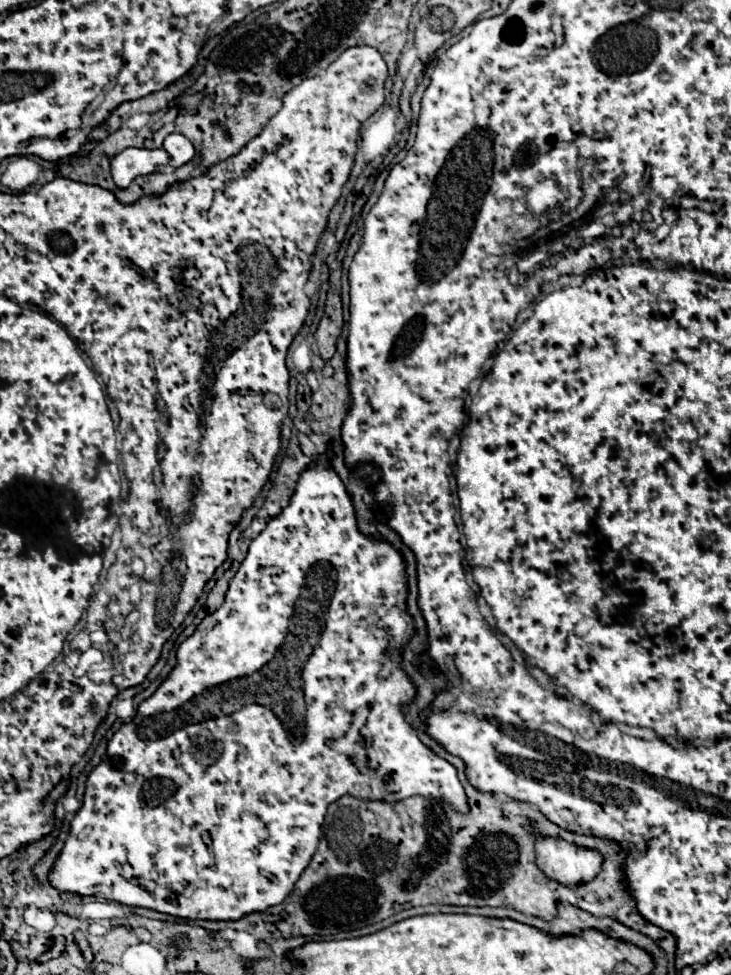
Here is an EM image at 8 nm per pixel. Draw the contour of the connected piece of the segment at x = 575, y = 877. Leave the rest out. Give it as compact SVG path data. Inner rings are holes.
M536 829L534 837L534 853L536 865L550 877L552 881L568 887L576 887L592 881L604 863L604 857L596 849L578 847L560 837L544 837Z

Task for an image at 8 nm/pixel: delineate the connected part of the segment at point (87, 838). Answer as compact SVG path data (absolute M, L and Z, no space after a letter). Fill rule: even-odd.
M326 451L326 453L318 455L318 459L308 469L304 469L300 473L300 479L290 497L290 503L282 509L280 515L276 515L268 521L266 529L256 539L252 539L246 559L242 561L236 575L230 579L224 605L220 609L216 609L212 615L206 615L202 619L202 623L196 627L196 631L186 641L180 643L180 647L176 651L176 667L162 681L162 685L152 693L152 697L144 699L138 705L134 721L124 723L114 733L114 737L108 741L108 749L106 749L108 757L104 757L88 775L82 807L70 821L68 839L48 873L50 885L56 887L58 891L104 897L110 901L118 901L122 905L148 907L148 909L168 913L174 917L184 917L184 919L236 921L248 913L266 911L268 907L282 903L290 895L290 891L294 889L294 883L302 875L302 871L308 867L308 863L318 847L320 827L324 823L328 805L338 801L344 795L360 797L360 789L368 786L376 798L387 801L392 798L394 801L400 801L406 797L412 797L412 795L422 795L422 797L444 801L458 813L470 811L468 797L464 793L462 783L458 781L454 765L444 761L430 747L426 747L418 739L416 729L412 725L408 725L408 721L402 713L404 705L416 697L416 685L410 683L410 679L406 675L394 673L390 679L382 679L378 675L378 671L384 665L384 651L390 641L390 635L388 635L388 629L372 627L368 623L370 621L368 617L372 617L372 613L376 613L378 617L384 617L392 605L398 605L398 607L406 605L406 599L408 599L406 563L404 563L402 553L396 551L388 541L378 541L378 539L368 537L358 531L352 497L348 495L338 473L332 469L332 459L334 459L334 453ZM268 565L276 565L276 567L280 567L280 571L274 575L262 573L260 567L268 567ZM294 615L296 615L296 643L288 645L286 635L288 635L290 619L294 619ZM278 647L280 647L280 661L272 661ZM276 687L288 687L288 691L302 691L302 693L296 693L296 697L292 697L292 695L276 697ZM368 703L372 703L372 711L370 711L368 723L366 723L366 727L363 727L361 733L365 738L369 758L371 758L371 763L374 763L376 771L375 773L360 773L346 755L340 755L334 749L330 749L328 741L336 741L336 739L344 737L352 725L356 709L362 705L368 705ZM384 777L389 781L389 790L385 795L379 791L379 782Z

